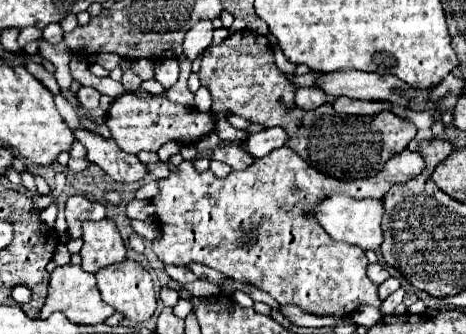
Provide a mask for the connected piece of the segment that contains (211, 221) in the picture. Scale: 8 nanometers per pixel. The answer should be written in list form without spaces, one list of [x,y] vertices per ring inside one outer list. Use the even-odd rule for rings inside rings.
[[[281,147],[271,151],[269,155],[255,159],[245,171],[231,171],[225,179],[217,177],[213,171],[199,173],[191,161],[181,161],[177,171],[171,171],[169,177],[157,179],[159,193],[151,199],[155,205],[155,221],[159,223],[161,237],[153,239],[153,253],[171,265],[185,265],[185,263],[201,263],[211,269],[225,273],[227,277],[251,283],[257,289],[269,293],[279,305],[295,305],[311,315],[337,315],[349,317],[361,305],[371,305],[381,309],[383,301],[377,295],[377,285],[367,277],[367,257],[365,251],[353,247],[349,243],[339,243],[325,235],[325,229],[309,215],[325,195],[345,193],[355,199],[383,199],[385,193],[415,175],[421,173],[425,167],[423,159],[415,151],[401,151],[393,155],[385,169],[369,179],[335,179],[329,177],[315,167],[307,165],[291,147]]]

